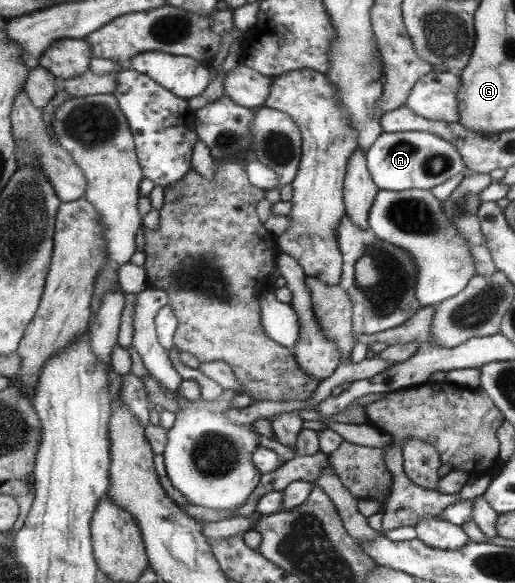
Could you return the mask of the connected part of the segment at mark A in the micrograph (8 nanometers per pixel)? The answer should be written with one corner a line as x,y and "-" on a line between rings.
385,132
366,152
369,170
375,184
383,190
401,192
409,188
429,190
445,180
453,180
459,172
469,173
456,147
432,132

